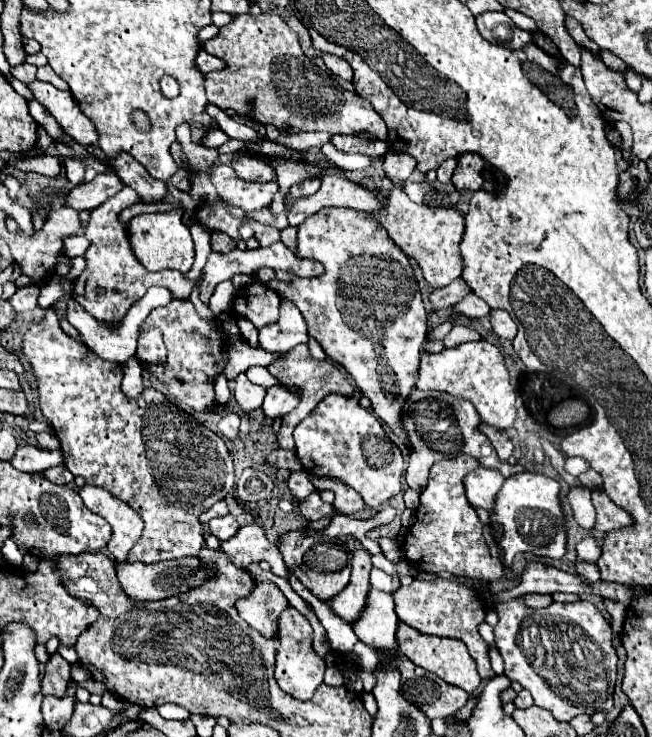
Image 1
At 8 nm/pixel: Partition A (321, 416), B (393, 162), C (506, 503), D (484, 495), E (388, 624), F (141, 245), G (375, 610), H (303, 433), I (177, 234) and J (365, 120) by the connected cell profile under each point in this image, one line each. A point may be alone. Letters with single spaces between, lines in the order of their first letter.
A H
B
C
D
E G
F I
J

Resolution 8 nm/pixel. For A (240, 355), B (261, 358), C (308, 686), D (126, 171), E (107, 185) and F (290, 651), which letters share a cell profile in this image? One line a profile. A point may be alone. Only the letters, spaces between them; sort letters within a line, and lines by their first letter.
A B
C F
D
E

